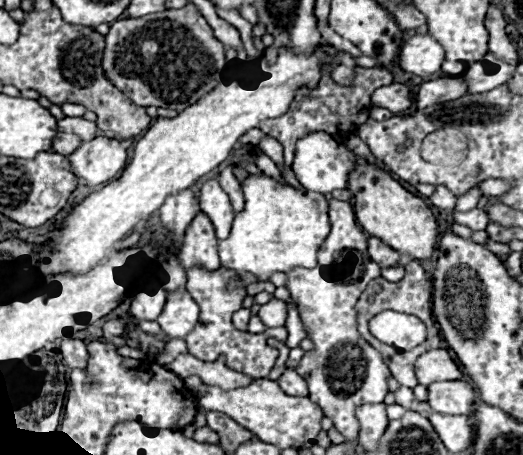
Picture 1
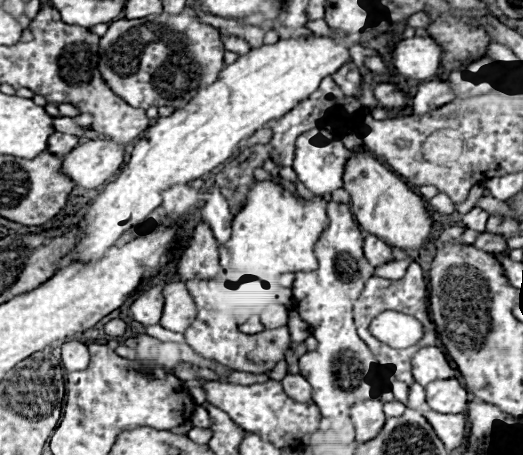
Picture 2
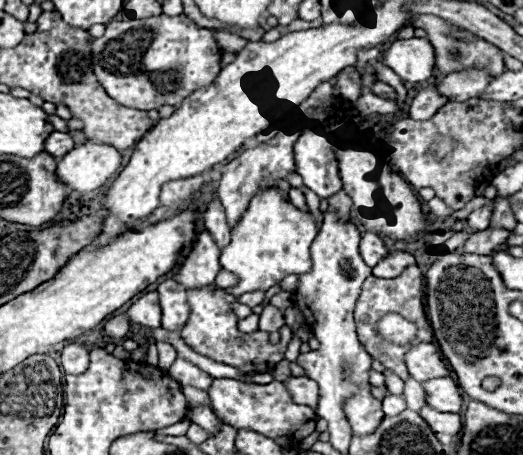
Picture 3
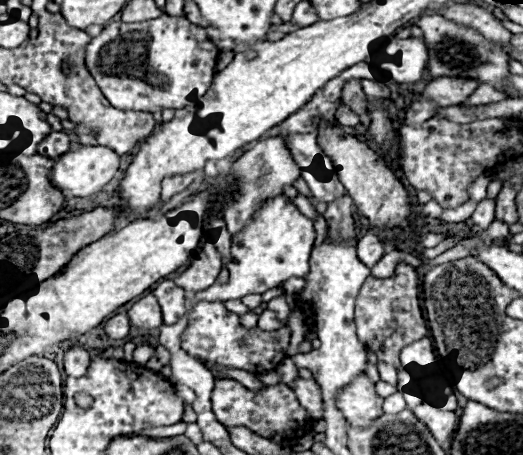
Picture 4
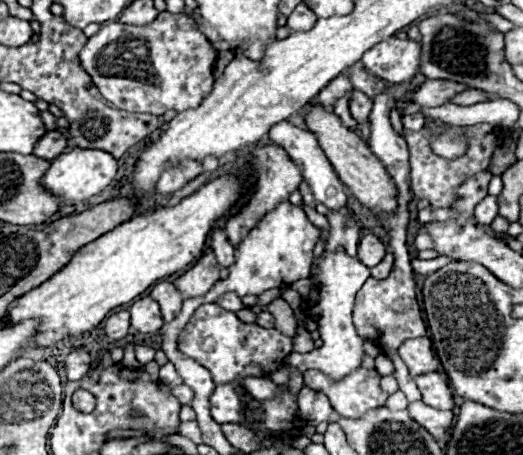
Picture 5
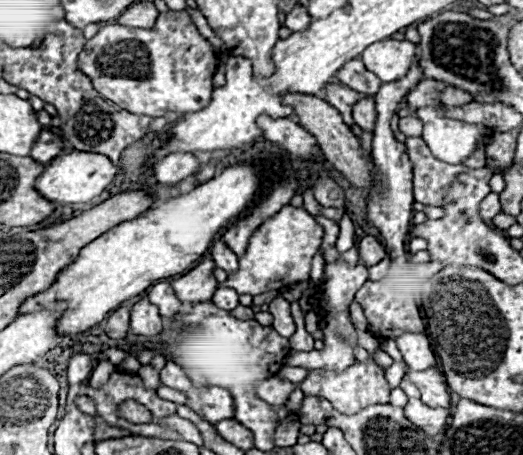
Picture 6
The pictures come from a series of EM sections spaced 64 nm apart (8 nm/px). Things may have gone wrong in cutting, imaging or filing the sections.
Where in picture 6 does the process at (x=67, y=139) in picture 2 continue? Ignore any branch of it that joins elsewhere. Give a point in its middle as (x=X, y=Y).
(x=47, y=147)

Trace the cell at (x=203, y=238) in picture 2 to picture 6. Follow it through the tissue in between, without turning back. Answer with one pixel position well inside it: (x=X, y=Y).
(x=200, y=286)

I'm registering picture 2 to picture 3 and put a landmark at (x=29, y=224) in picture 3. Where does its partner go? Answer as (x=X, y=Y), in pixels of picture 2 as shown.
(x=29, y=224)

